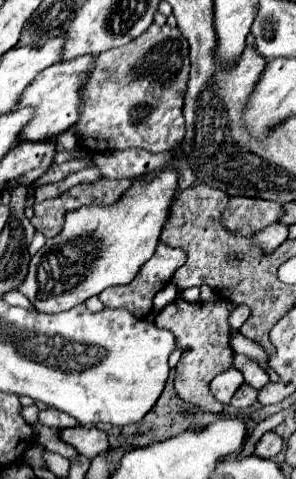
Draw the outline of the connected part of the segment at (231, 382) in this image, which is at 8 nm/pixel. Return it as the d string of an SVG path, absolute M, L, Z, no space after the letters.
M229 368L227 372L221 372L219 376L215 376L211 380L211 394L221 402L221 404L229 404L229 400L233 398L233 394L237 392L237 388L243 384L243 374L237 372L235 368Z

